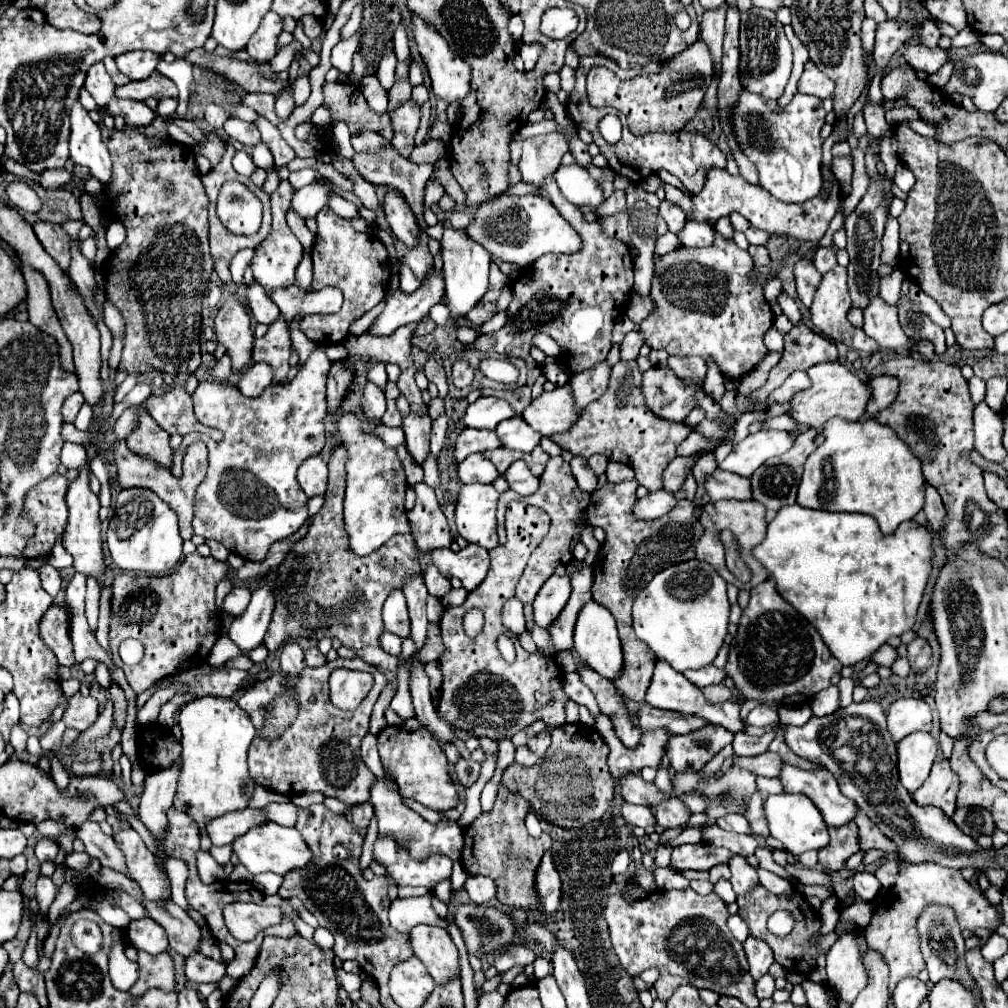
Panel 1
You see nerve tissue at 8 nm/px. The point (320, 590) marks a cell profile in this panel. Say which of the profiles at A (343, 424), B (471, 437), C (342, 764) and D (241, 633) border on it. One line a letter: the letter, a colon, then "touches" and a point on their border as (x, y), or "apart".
A: touches (343, 512)
B: apart
C: touches (372, 665)
D: touches (271, 613)

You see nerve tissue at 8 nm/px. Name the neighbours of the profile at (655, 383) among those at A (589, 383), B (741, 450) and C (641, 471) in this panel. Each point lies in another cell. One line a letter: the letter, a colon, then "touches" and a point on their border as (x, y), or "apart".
A: apart
B: apart
C: touches (649, 409)

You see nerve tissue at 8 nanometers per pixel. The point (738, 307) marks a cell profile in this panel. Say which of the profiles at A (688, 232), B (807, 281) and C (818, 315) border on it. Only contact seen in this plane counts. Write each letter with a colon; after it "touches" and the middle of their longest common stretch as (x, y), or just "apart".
A: touches (700, 247)
B: apart
C: apart

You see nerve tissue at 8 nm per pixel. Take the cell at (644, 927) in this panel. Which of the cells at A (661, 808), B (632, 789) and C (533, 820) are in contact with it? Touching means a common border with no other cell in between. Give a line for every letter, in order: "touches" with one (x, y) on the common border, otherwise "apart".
A: apart
B: apart
C: apart

